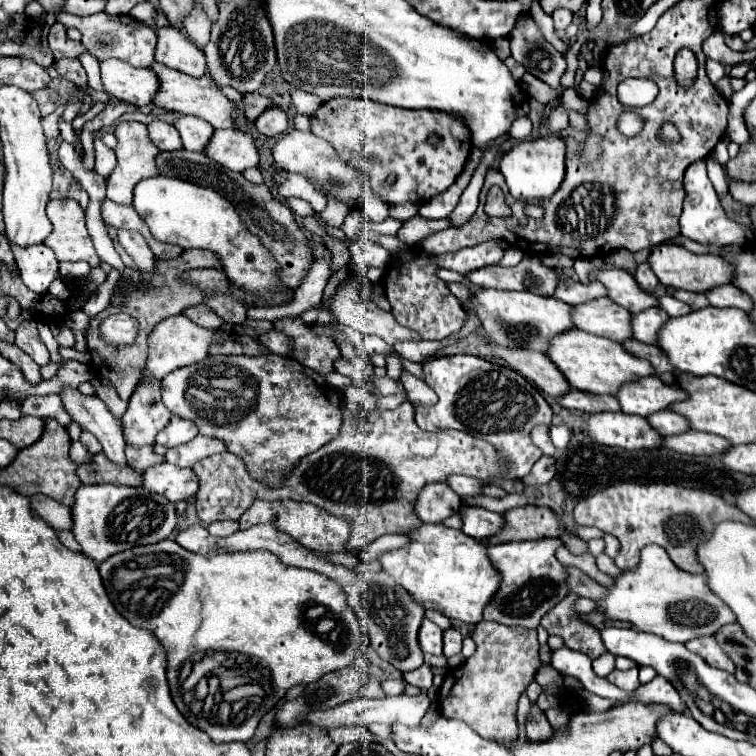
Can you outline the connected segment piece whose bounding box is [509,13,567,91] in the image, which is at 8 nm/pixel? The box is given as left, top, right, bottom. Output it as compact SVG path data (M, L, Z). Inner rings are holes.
M527 13L525 17L517 19L517 25L513 27L513 33L509 33L511 41L511 55L517 63L521 63L531 75L539 77L541 81L549 83L555 89L563 89L559 79L565 73L565 57L559 53L541 33L535 19ZM541 61L551 61L549 71L541 69Z

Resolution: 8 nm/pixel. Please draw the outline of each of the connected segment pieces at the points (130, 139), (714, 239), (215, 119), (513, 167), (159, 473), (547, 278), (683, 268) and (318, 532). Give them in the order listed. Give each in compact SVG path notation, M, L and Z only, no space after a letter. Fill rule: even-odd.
M123 121L123 123L119 123L115 127L115 137L117 137L117 147L115 147L117 167L115 167L115 171L107 179L107 199L115 201L119 205L131 205L133 203L133 189L135 189L135 185L141 179L157 175L155 157L157 157L159 149L151 145L149 135L147 135L147 127L143 123Z
M705 159L701 161L695 161L693 165L687 167L685 171L685 191L687 191L687 197L685 197L685 203L683 203L683 213L681 213L681 233L693 241L699 241L699 243L705 243L705 245L711 245L711 247L721 247L721 245L731 245L731 243L749 243L751 239L751 231L745 227L745 225L739 225L735 221L731 221L721 203L719 203L719 197L707 177L707 167L705 167Z
M155 63L151 67L159 81L161 81L161 89L159 93L155 95L153 103L161 109L167 109L167 111L177 111L177 113L183 113L183 115L197 115L201 119L205 119L207 123L211 123L215 129L223 127L223 129L229 129L233 127L233 111L235 111L235 103L231 99L227 99L221 89L207 77L189 77L189 75L183 75L175 69L169 69L161 63Z
M549 133L533 141L515 141L499 161L499 171L505 175L509 191L515 199L543 199L551 197L565 177L565 141L561 135Z
M161 463L143 471L143 487L155 493L163 493L171 503L177 503L193 499L199 489L199 481L193 469L181 469L171 463Z
M523 257L517 267L483 267L471 271L469 281L483 289L503 289L503 291L531 291L537 295L553 295L557 289L557 271L545 267L537 257Z
M657 245L649 255L649 265L659 277L659 281L665 287L695 291L695 293L707 293L709 289L715 289L717 285L727 285L733 281L733 265L725 261L721 255L695 255L679 245Z
M257 499L239 519L241 529L249 529L257 523L275 523L279 525L285 533L289 533L293 539L297 539L299 543L307 545L313 551L321 551L321 553L345 553L345 545L349 541L351 535L351 525L341 519L341 517L333 517L327 511L309 505L309 503L297 503L297 501L261 501Z

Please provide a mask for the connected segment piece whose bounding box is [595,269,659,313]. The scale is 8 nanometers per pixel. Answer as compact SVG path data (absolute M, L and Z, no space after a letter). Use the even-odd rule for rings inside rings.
M625 269L595 271L595 279L607 287L609 299L617 301L621 307L629 309L631 313L639 313L641 309L657 307L659 297L655 293L645 293L643 289L639 289L633 275L629 275Z

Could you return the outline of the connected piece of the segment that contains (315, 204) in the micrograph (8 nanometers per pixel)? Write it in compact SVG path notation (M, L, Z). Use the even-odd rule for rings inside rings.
M289 175L287 181L283 185L279 185L279 195L283 199L287 199L287 197L303 199L313 207L315 213L321 213L327 207L327 201L323 201L321 193L317 193L313 189L313 185L307 183L307 179L303 179L301 175Z

